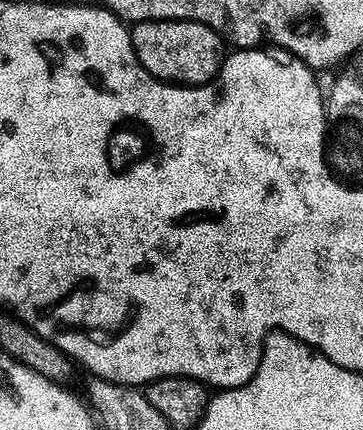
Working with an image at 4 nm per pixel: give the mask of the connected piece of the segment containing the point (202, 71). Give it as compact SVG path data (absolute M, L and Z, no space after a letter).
M145 19L143 23L135 24L130 34L138 61L157 79L171 81L177 85L204 85L219 72L222 62L219 47L222 39L205 23L198 23L195 19Z

